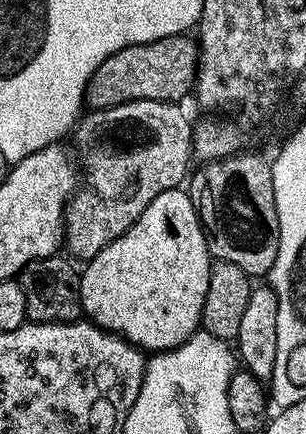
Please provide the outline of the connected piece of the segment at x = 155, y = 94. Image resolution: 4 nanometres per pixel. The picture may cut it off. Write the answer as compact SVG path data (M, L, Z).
M187 34L161 38L160 41L125 46L106 58L90 79L87 87L87 104L93 110L113 110L116 105L131 103L133 100L160 100L162 102L183 102L186 95L193 92L198 73L198 44Z

